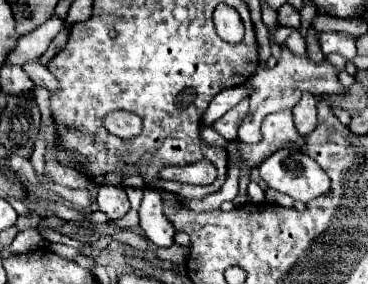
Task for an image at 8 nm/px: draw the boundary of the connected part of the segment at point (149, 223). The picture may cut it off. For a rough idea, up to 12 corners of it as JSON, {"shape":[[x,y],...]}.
{"shape":[[145,190],[139,226],[155,246],[173,244],[175,228],[157,190]]}

